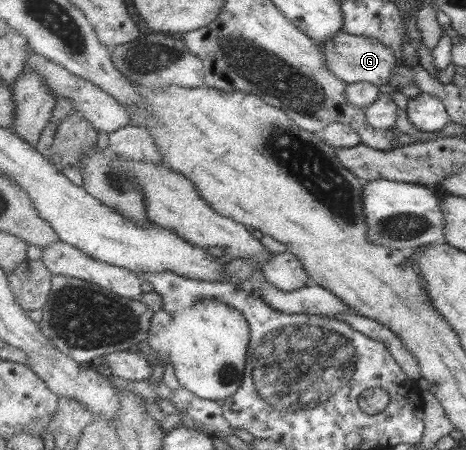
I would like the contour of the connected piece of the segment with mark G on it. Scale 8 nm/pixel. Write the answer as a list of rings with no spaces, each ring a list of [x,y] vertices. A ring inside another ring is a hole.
[[[344,29],[337,32],[321,44],[324,52],[324,60],[328,63],[328,68],[349,84],[357,82],[369,82],[373,85],[385,85],[390,83],[392,75],[399,66],[395,49],[389,49],[384,42],[374,37],[356,36],[347,33]]]

